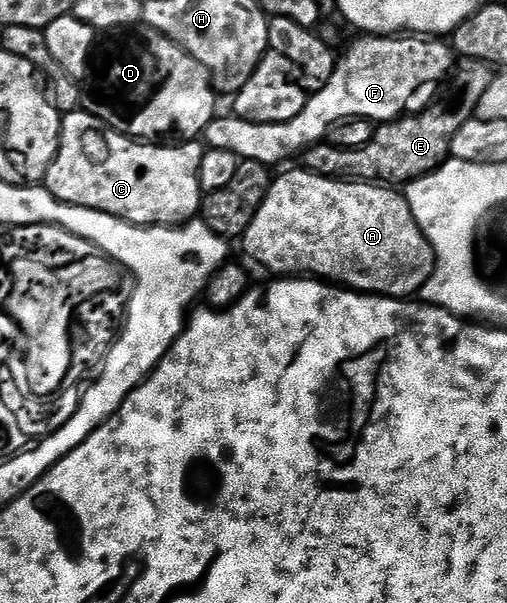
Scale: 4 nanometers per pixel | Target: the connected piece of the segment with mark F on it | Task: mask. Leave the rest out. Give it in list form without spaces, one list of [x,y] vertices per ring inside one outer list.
[[[359,36],[359,39],[336,61],[333,76],[329,76],[329,84],[325,84],[325,88],[321,88],[316,94],[310,95],[305,108],[301,108],[301,112],[293,116],[293,120],[281,124],[256,124],[244,118],[216,116],[204,128],[202,141],[210,149],[233,152],[242,161],[260,162],[265,167],[275,168],[278,162],[283,162],[294,154],[295,157],[302,155],[304,150],[322,143],[329,128],[347,118],[367,118],[373,124],[393,122],[408,109],[407,101],[422,86],[427,86],[438,78],[446,79],[452,73],[457,55],[448,43],[446,46],[443,42],[446,41],[439,36]]]

